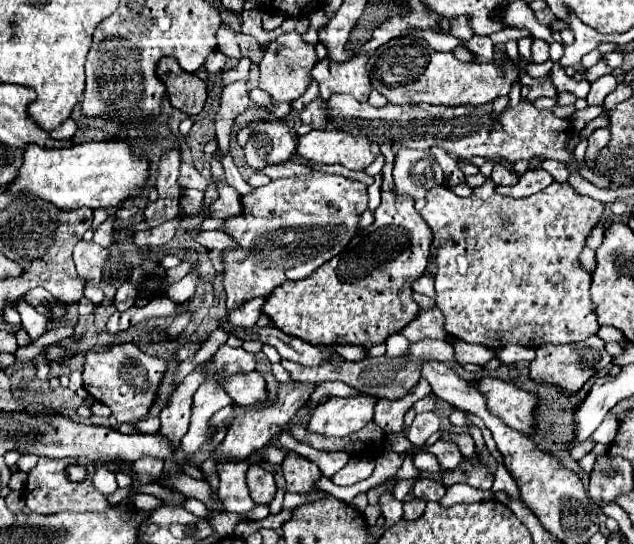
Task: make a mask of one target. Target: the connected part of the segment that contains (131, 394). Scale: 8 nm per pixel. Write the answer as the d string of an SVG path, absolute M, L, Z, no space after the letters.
M119 343L103 353L85 353L83 383L87 393L105 403L119 423L135 423L149 411L161 375L165 373L165 361L157 357L145 357L137 343Z

